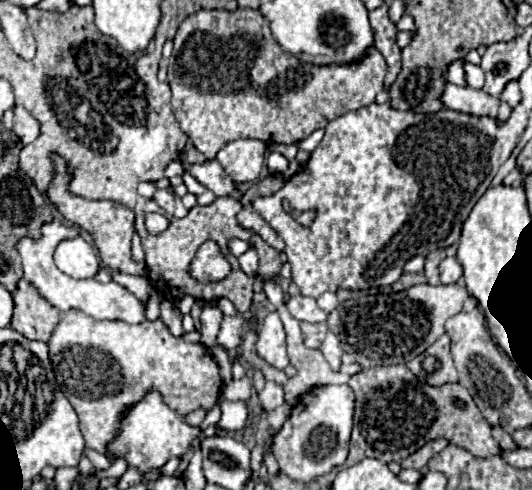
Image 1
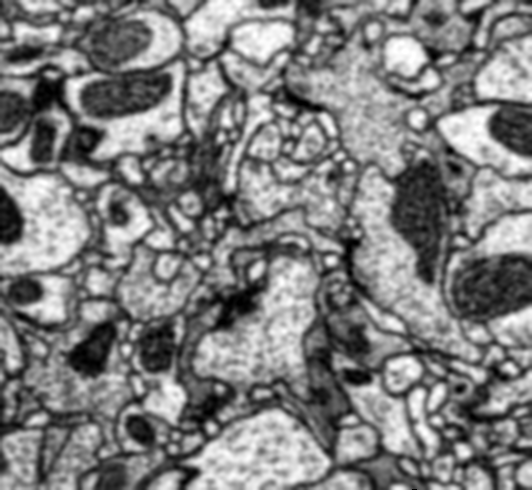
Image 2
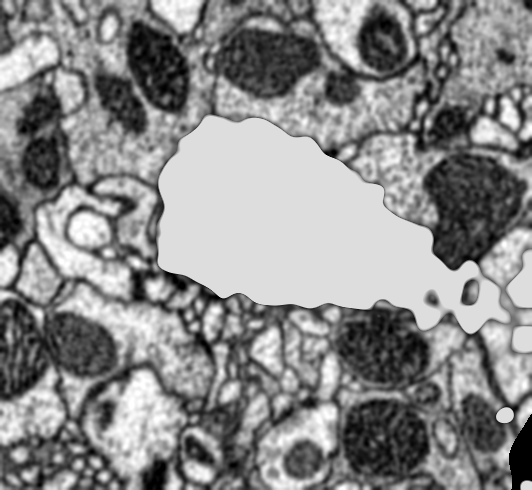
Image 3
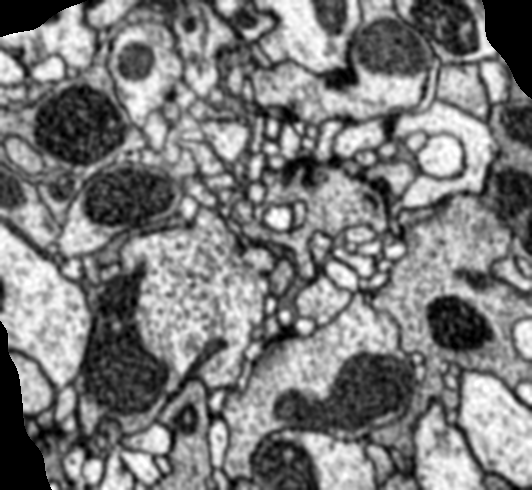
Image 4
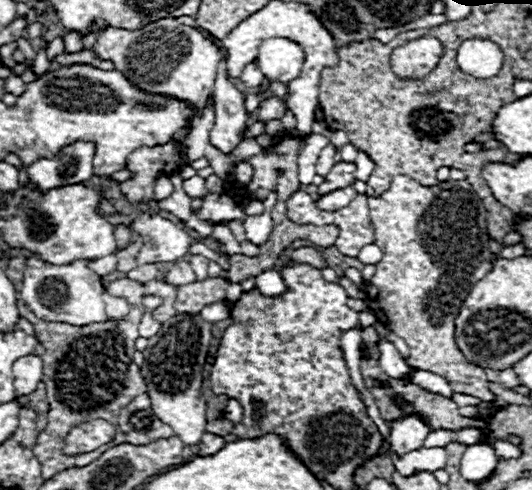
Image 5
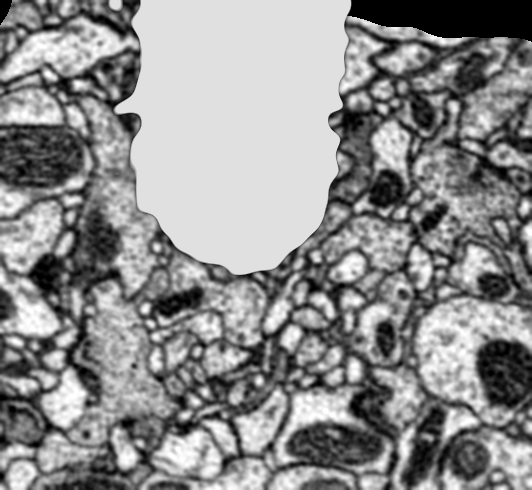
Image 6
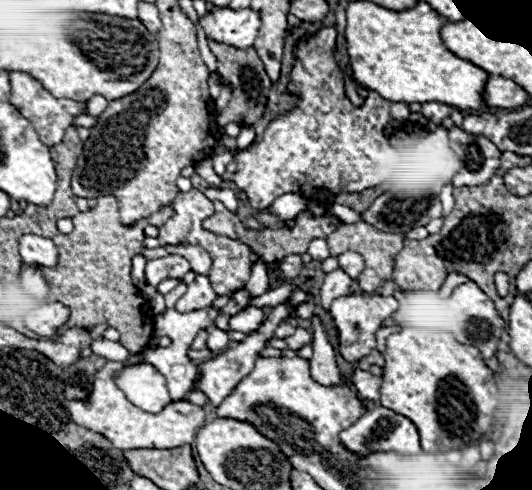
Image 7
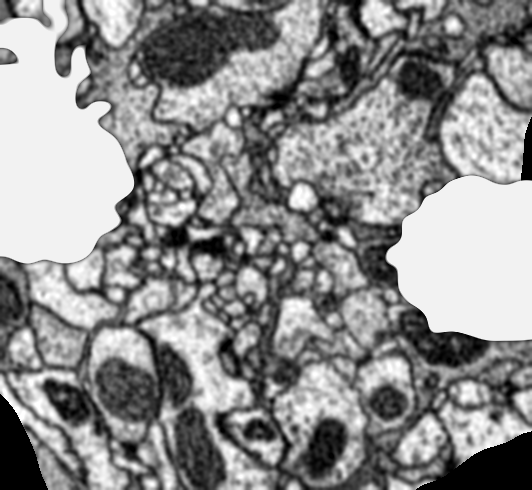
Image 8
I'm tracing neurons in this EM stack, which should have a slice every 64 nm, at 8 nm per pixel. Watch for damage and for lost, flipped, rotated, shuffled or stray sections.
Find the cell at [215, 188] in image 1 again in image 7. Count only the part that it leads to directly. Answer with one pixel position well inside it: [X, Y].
[199, 258]

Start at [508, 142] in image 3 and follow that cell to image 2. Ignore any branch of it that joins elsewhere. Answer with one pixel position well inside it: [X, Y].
[400, 372]

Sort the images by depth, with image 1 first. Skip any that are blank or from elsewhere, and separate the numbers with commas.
1, 3, 4, 5, 8, 7, 2, 6

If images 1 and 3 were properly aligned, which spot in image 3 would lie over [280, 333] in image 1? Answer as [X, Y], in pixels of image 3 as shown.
[282, 339]

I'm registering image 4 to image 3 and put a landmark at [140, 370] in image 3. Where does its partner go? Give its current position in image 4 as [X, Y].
[321, 59]

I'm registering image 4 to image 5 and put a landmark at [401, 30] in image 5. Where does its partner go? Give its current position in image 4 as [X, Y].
[524, 256]

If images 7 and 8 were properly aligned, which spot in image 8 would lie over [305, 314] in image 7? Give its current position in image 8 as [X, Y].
[253, 293]

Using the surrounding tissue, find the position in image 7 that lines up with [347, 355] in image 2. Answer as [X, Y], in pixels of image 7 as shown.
[265, 82]

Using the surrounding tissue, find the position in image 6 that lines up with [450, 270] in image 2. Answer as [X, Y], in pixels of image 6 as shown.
[81, 181]

